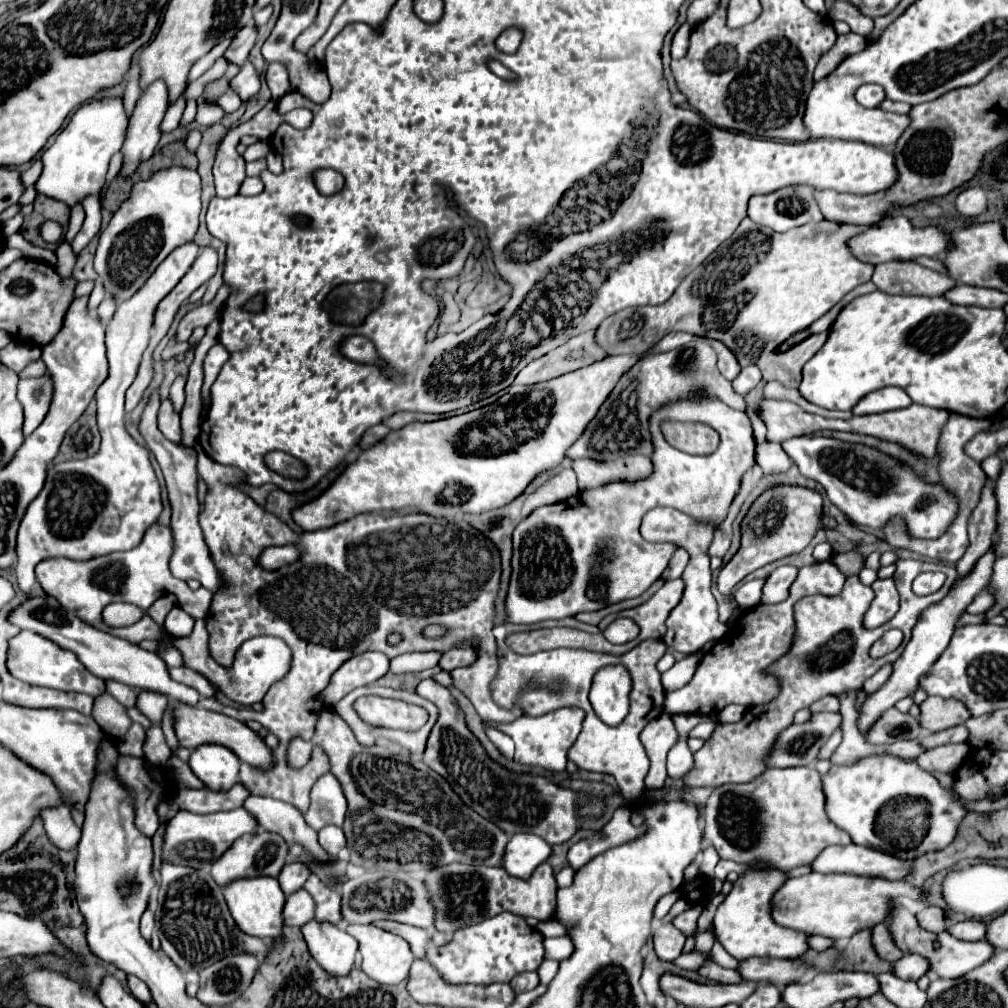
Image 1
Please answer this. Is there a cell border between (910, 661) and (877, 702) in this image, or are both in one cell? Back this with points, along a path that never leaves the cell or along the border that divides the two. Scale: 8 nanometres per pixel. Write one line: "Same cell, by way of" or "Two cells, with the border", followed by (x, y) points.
Same cell, by way of (896, 681)

